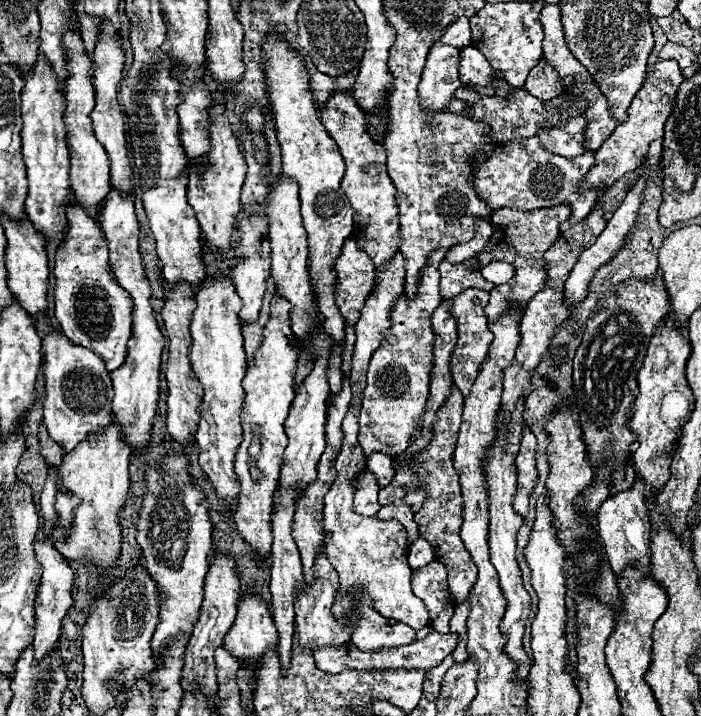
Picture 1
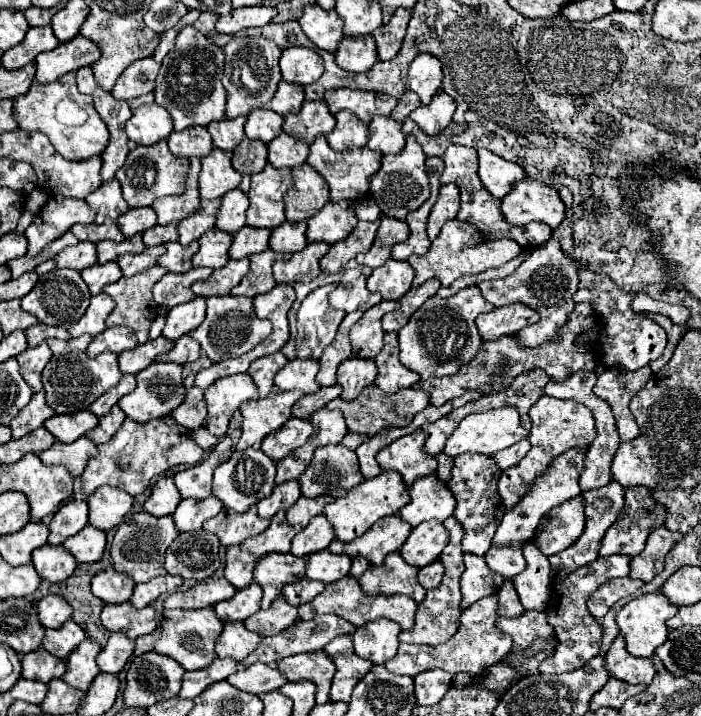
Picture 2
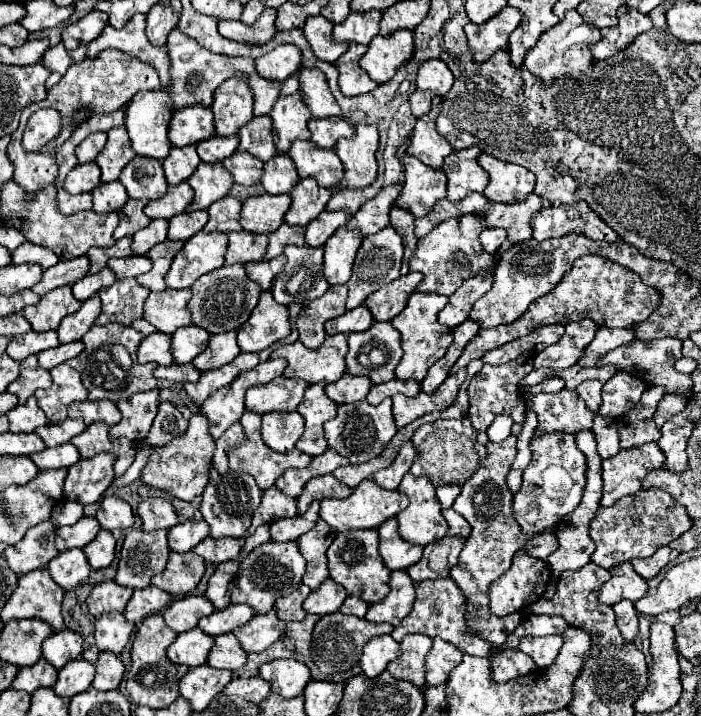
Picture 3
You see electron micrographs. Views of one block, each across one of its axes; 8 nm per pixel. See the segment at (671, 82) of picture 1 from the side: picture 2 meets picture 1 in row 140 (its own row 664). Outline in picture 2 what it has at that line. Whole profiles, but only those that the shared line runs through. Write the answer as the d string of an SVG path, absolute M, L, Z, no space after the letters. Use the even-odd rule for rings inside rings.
M622 636L614 638L610 650L604 656L604 662L612 678L618 678L630 684L650 684L656 674L650 658L636 658L628 654Z

